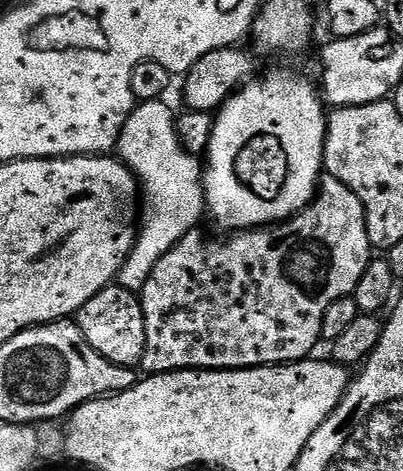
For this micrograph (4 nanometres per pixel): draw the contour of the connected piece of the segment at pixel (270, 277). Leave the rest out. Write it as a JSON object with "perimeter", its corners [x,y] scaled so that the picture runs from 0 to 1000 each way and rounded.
{"perimeter":[[[819,372],[799,378],[779,427],[715,469],[655,478],[648,486],[583,490],[556,503],[563,503],[556,512],[531,512],[529,505],[511,503],[504,490],[459,499],[459,507],[449,507],[419,535],[400,541],[390,567],[380,567],[380,580],[370,584],[370,592],[360,592],[350,616],[360,677],[360,745],[350,769],[357,794],[439,792],[449,783],[635,783],[650,775],[720,775],[727,766],[759,766],[779,752],[772,747],[779,745],[782,730],[794,730],[806,660],[816,660],[816,650],[836,643],[836,635],[878,624],[886,601],[896,601],[896,584],[906,584],[906,567],[926,552],[926,522],[896,423],[886,423],[886,414],[876,414],[876,406],[856,397],[856,389]]]}

